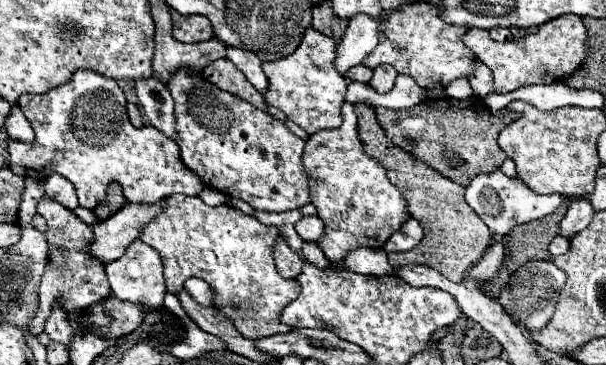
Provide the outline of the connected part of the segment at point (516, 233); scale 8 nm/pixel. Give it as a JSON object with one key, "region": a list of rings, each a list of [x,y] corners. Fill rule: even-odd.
{"region":[[[558,206],[552,214],[532,220],[522,226],[514,226],[514,230],[508,234],[512,240],[512,258],[508,258],[498,272],[494,280],[490,280],[482,290],[488,292],[490,296],[498,296],[504,284],[508,282],[508,276],[518,270],[522,264],[528,260],[550,260],[552,254],[548,252],[548,246],[552,238],[560,232],[560,220],[566,214],[566,206]]]}

